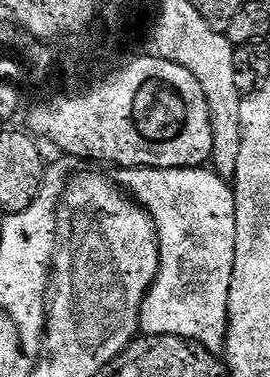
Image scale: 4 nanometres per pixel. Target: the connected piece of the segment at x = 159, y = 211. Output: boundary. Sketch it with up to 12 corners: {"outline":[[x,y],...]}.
{"outline":[[209,168],[120,171],[161,263],[145,334],[224,355],[235,202]]}

